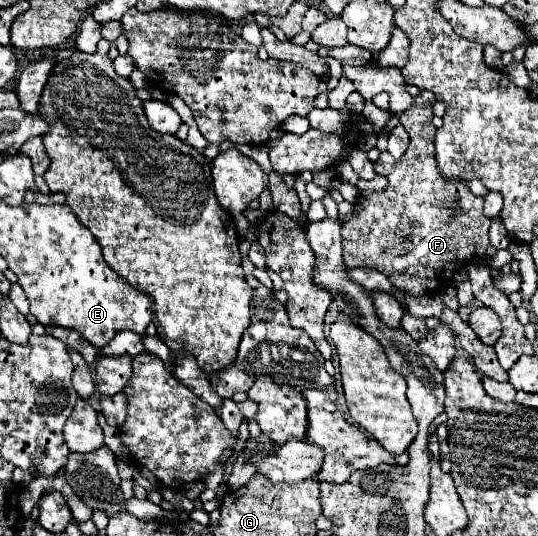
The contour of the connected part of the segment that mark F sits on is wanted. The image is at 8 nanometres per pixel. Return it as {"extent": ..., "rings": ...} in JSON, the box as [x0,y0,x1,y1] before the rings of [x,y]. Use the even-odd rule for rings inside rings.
{"extent":[343,90,497,296],"rings":[[[423,90],[413,98],[413,104],[399,114],[401,124],[411,136],[409,148],[399,160],[393,160],[387,152],[381,152],[375,162],[375,172],[385,174],[389,178],[389,186],[381,192],[361,192],[355,202],[355,216],[343,224],[343,260],[349,268],[375,268],[385,274],[391,284],[403,294],[425,296],[425,294],[441,294],[445,292],[455,272],[469,262],[491,262],[497,248],[489,242],[489,218],[483,218],[483,198],[471,194],[467,182],[447,182],[443,174],[439,174],[435,152],[433,152],[433,104],[437,102],[435,94]]]}

